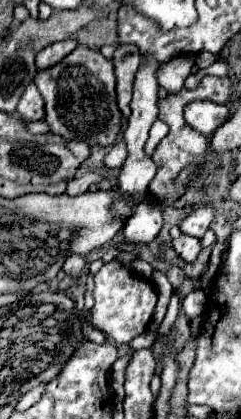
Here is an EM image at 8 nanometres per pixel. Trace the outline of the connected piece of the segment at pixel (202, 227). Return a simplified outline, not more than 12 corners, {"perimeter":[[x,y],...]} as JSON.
{"perimeter":[[199,207],[179,229],[201,239],[213,221],[213,209]]}

